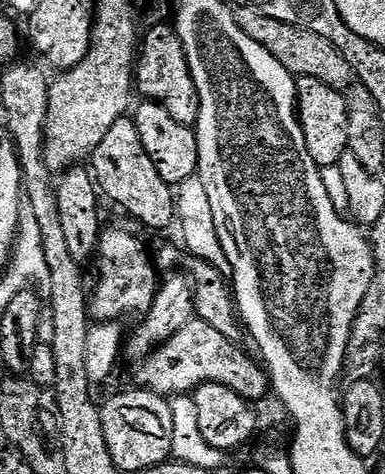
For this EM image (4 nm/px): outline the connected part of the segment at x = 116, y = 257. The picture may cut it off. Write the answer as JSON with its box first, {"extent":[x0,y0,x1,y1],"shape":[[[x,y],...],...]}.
{"extent":[89,227,157,323],"shape":[[[110,227],[99,236],[97,264],[99,263],[99,280],[93,283],[89,295],[89,315],[92,320],[101,323],[122,320],[122,315],[130,309],[131,303],[150,304],[155,298],[157,283],[151,278],[157,275],[152,266],[153,259],[149,247],[142,243],[131,231],[123,227]]]}

